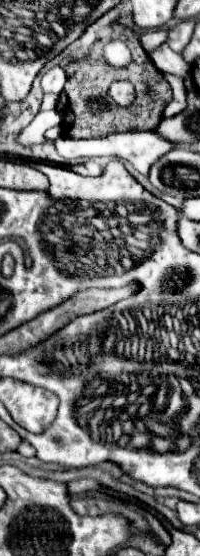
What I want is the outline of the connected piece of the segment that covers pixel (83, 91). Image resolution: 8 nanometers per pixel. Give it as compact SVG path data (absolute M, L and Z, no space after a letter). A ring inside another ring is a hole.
M113 25L111 39L121 39L127 43L127 47L131 47L133 59L131 59L129 67L115 69L109 63L105 63L105 59L99 53L85 55L85 59L71 61L65 67L67 85L59 97L59 109L63 113L75 113L73 125L67 127L71 137L99 137L99 135L105 137L115 131L133 131L133 129L153 131L161 123L161 113L163 113L165 105L171 101L169 83L163 79L161 71L155 69L155 65L151 65L151 59L145 53L145 49L141 47L135 31L129 27L123 27L123 25ZM117 79L129 79L137 89L137 97L129 107L119 107L109 97L109 85Z

